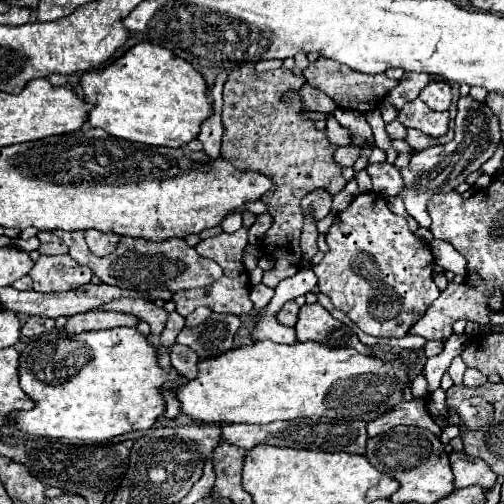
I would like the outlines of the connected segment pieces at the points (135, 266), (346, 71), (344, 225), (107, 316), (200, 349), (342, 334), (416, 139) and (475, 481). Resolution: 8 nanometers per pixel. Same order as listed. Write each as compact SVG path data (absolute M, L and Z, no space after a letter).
M56 230L56 236L64 240L64 244L70 248L70 256L92 268L92 272L106 284L114 284L120 288L130 290L190 290L190 288L204 288L216 282L222 276L222 268L214 260L206 260L196 254L194 248L190 248L182 238L168 238L164 242L146 242L144 238L120 238L116 250L112 256L94 256L86 242L84 232L62 232Z
M318 58L316 62L312 62L302 74L308 80L308 84L326 92L338 104L338 108L342 108L342 110L358 110L358 112L374 110L378 106L378 102L388 94L388 90L392 90L396 86L396 80L386 78L384 74L378 74L378 76L360 74L352 68L346 68L340 62L326 60L326 58Z
M374 192L358 194L354 202L340 214L336 214L334 224L326 234L328 252L322 262L314 266L314 274L318 276L318 288L326 294L334 308L348 314L352 322L358 324L370 336L390 336L402 338L410 330L410 326L424 314L424 310L438 298L440 290L432 280L434 272L434 256L426 242L416 238L406 218L390 212L386 200Z
M90 310L90 312L80 312L68 318L66 322L66 332L70 334L80 334L86 330L106 330L106 328L116 328L116 326L128 326L134 328L138 326L138 318L132 314L120 314L120 312L104 312L104 310Z
M212 314L196 328L180 330L176 342L190 346L200 358L224 354L234 348L234 336L238 332L240 318L234 314Z
M318 302L304 304L300 308L298 322L294 328L296 328L296 338L300 342L312 340L328 348L354 348L362 354L372 356L370 348L358 340L356 332L350 326L332 318L330 312L322 308Z
M408 128L408 134L406 134L406 142L418 152L418 150L424 150L424 148L430 148L430 146L435 145L444 145L452 138L454 138L455 133L453 129L448 130L448 134L446 136L442 136L442 138L428 138L426 134L422 134L420 130L412 130L412 128Z
M462 452L450 454L450 464L454 472L454 486L480 486L488 492L496 484L496 474L492 474L490 466L478 458L468 458Z

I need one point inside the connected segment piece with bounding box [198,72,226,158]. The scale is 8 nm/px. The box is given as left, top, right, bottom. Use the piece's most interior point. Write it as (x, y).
(210, 135)

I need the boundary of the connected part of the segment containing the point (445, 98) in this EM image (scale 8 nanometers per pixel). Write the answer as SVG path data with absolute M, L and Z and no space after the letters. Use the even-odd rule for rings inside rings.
M444 80L430 82L420 92L420 100L424 100L426 106L432 108L432 110L448 110L448 106L452 102L452 88Z

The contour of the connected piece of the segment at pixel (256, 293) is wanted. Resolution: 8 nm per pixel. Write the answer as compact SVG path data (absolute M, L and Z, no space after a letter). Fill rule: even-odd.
M258 284L258 286L252 286L250 290L250 300L254 302L254 308L262 308L266 306L274 296L274 288L268 288L264 284Z

